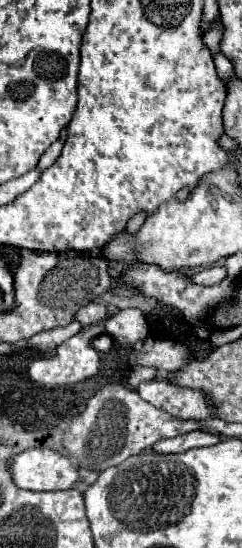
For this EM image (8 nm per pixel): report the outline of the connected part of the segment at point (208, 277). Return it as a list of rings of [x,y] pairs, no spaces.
[[[214,266],[214,268],[206,268],[206,270],[200,270],[192,276],[192,282],[198,282],[202,286],[216,286],[220,284],[222,280],[226,278],[226,268],[222,266]]]

